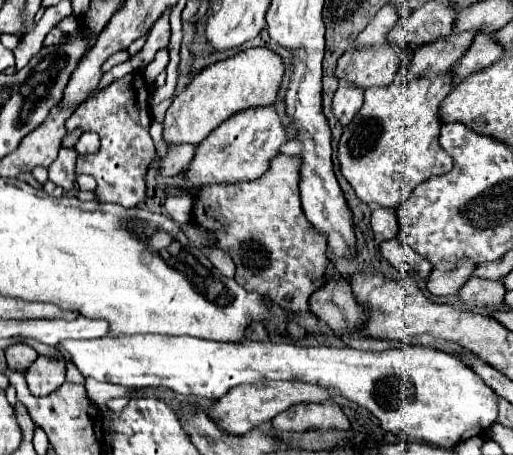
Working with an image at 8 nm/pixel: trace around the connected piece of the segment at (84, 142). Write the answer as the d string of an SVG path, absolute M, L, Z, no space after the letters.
M85 131L75 144L74 148L79 155L93 154L98 151L100 147L99 136L91 131Z

